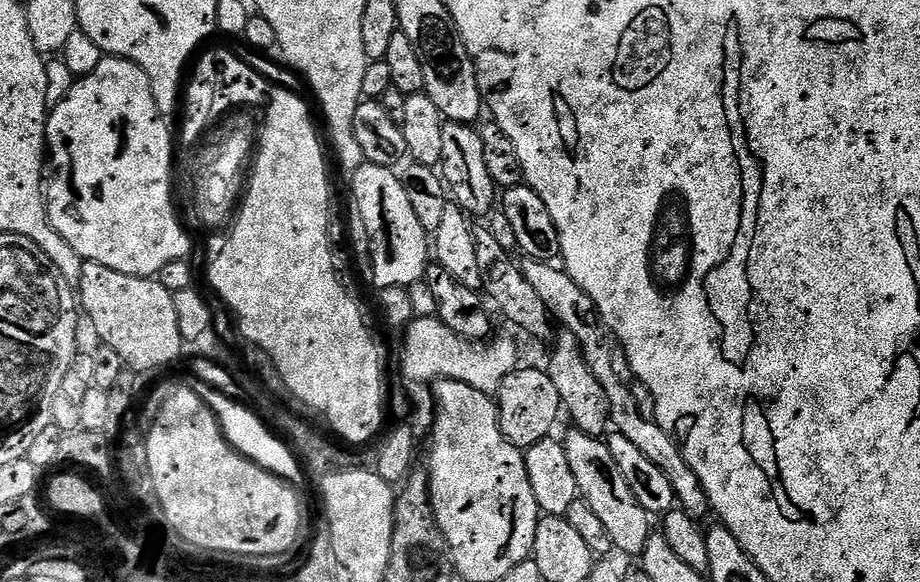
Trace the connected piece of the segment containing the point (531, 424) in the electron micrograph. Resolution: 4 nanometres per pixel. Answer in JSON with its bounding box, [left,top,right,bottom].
[496,368,563,450]

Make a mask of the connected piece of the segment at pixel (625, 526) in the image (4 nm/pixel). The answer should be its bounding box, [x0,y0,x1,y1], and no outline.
[563,428,652,556]

